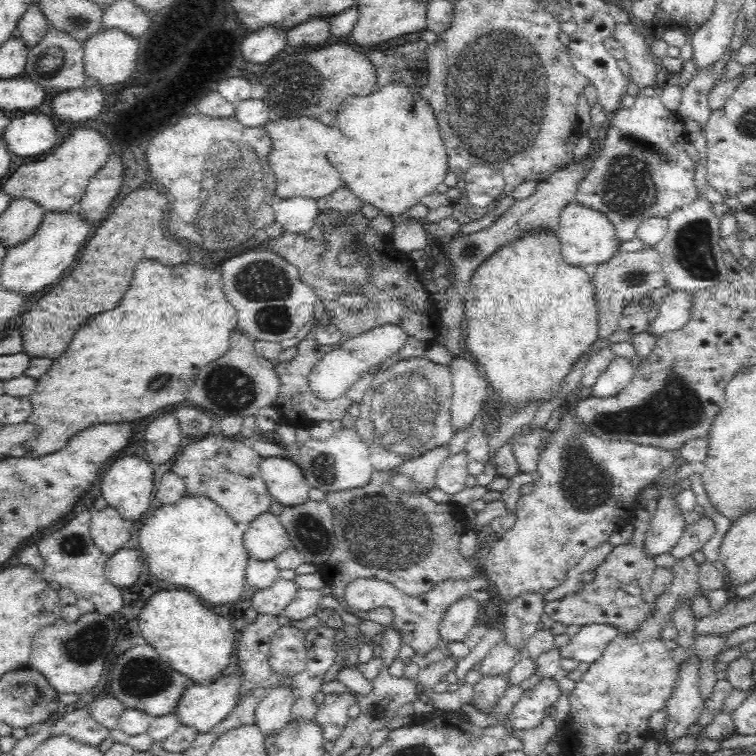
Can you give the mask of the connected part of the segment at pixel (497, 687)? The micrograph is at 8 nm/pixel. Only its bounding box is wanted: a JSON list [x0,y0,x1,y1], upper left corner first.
[472,673,510,712]

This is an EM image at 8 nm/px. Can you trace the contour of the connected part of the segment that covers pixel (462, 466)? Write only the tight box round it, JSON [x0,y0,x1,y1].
[436,449,470,495]

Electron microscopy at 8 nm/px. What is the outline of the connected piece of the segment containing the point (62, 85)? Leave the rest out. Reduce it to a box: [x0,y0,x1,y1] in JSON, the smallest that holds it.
[24,28,87,91]

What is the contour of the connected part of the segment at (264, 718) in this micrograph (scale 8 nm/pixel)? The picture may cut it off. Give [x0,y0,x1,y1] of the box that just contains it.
[256,685,295,735]

